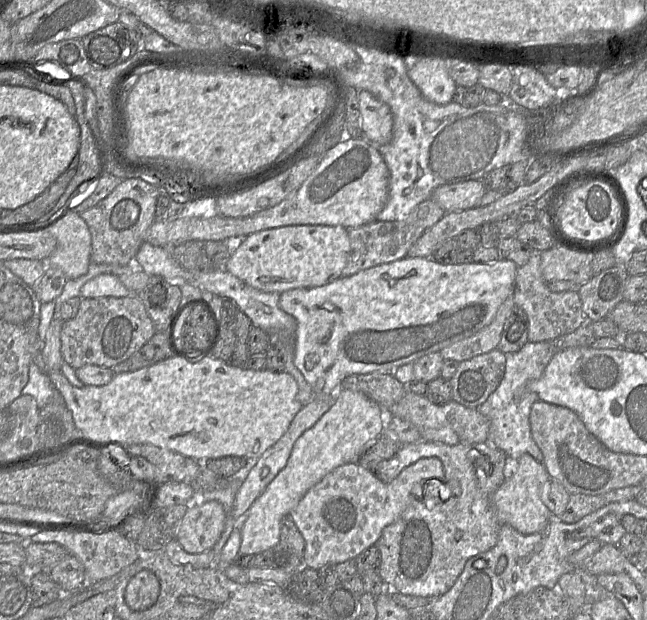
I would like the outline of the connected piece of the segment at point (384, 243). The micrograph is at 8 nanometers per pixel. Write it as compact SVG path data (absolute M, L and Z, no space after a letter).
M429 198L417 205L403 220L375 220L363 226L348 229L350 252L347 264L342 272L342 277L348 277L361 270L407 257L408 251L412 245L427 229L436 224L445 213L445 210L440 205Z

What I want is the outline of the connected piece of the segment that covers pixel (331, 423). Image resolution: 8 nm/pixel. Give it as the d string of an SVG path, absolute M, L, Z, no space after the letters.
M340 388L328 411L296 440L286 466L246 512L247 517L241 527L239 554L259 554L279 544L282 521L303 496L337 467L356 462L384 429L385 411L378 403L362 392Z

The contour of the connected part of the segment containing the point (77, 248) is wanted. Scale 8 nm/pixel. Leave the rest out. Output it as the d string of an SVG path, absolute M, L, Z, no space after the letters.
M67 211L45 230L56 240L57 247L44 260L50 268L58 268L66 279L85 275L90 265L91 234L79 213Z

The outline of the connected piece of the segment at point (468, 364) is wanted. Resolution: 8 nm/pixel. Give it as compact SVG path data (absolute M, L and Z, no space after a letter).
M498 349L460 362L449 380L452 401L468 408L478 408L497 389L505 369L506 355Z

